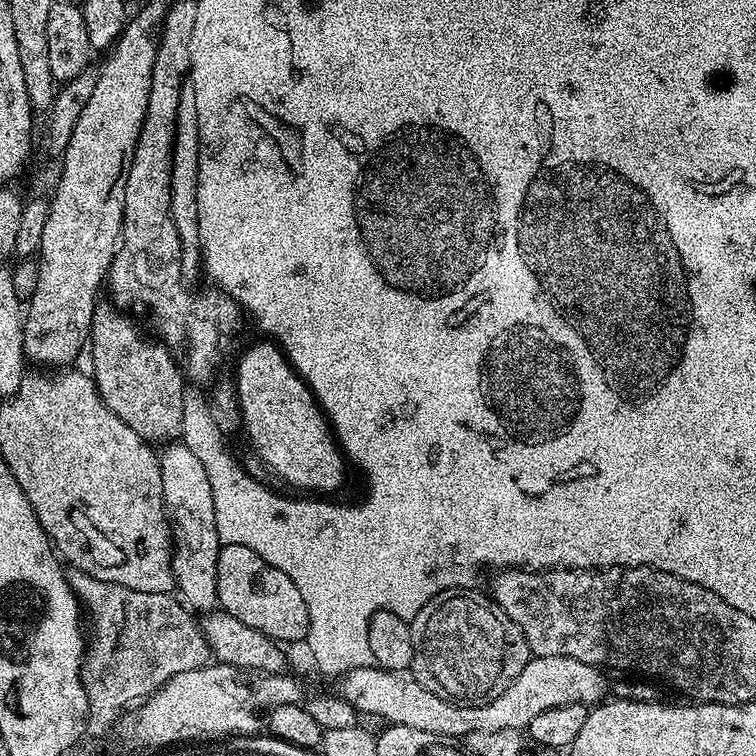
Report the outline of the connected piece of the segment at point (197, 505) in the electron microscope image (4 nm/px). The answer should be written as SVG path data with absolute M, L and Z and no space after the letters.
M168 442L159 449L160 469L162 470L162 496L164 513L168 515L168 527L172 533L172 573L176 579L175 591L179 599L189 609L200 614L211 613L218 601L218 554L221 550L218 522L214 522L214 496L210 494L210 480L202 462L182 442Z

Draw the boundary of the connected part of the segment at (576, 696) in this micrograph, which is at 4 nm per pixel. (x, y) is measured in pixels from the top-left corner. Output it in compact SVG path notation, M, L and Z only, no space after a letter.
M537 656L529 659L522 674L518 674L518 678L514 678L514 682L510 682L510 686L506 686L498 698L470 705L430 694L426 686L412 677L411 671L391 672L369 666L351 668L349 672L343 673L338 680L338 692L350 706L356 708L357 713L382 716L389 725L401 724L414 730L426 730L426 734L466 738L474 730L527 729L534 714L542 714L542 710L554 710L554 706L595 706L605 699L604 691L608 688L603 674L597 665L578 662L578 658Z

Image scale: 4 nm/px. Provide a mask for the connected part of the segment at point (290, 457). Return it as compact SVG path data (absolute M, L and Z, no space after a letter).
M275 343L256 344L244 352L240 365L236 368L234 383L236 396L240 399L240 409L244 415L243 431L248 432L256 452L285 480L296 488L309 488L312 494L332 494L344 480L345 457L333 433L327 416L312 394L312 389L304 383L295 368L288 362L287 356Z

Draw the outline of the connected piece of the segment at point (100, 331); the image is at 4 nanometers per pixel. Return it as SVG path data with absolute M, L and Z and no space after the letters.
M111 302L97 303L90 337L90 375L106 406L110 406L134 434L149 442L168 442L180 435L186 376L181 365L180 368L176 365L172 357L175 355L155 339L144 340L139 326L128 316L131 315L127 311Z

